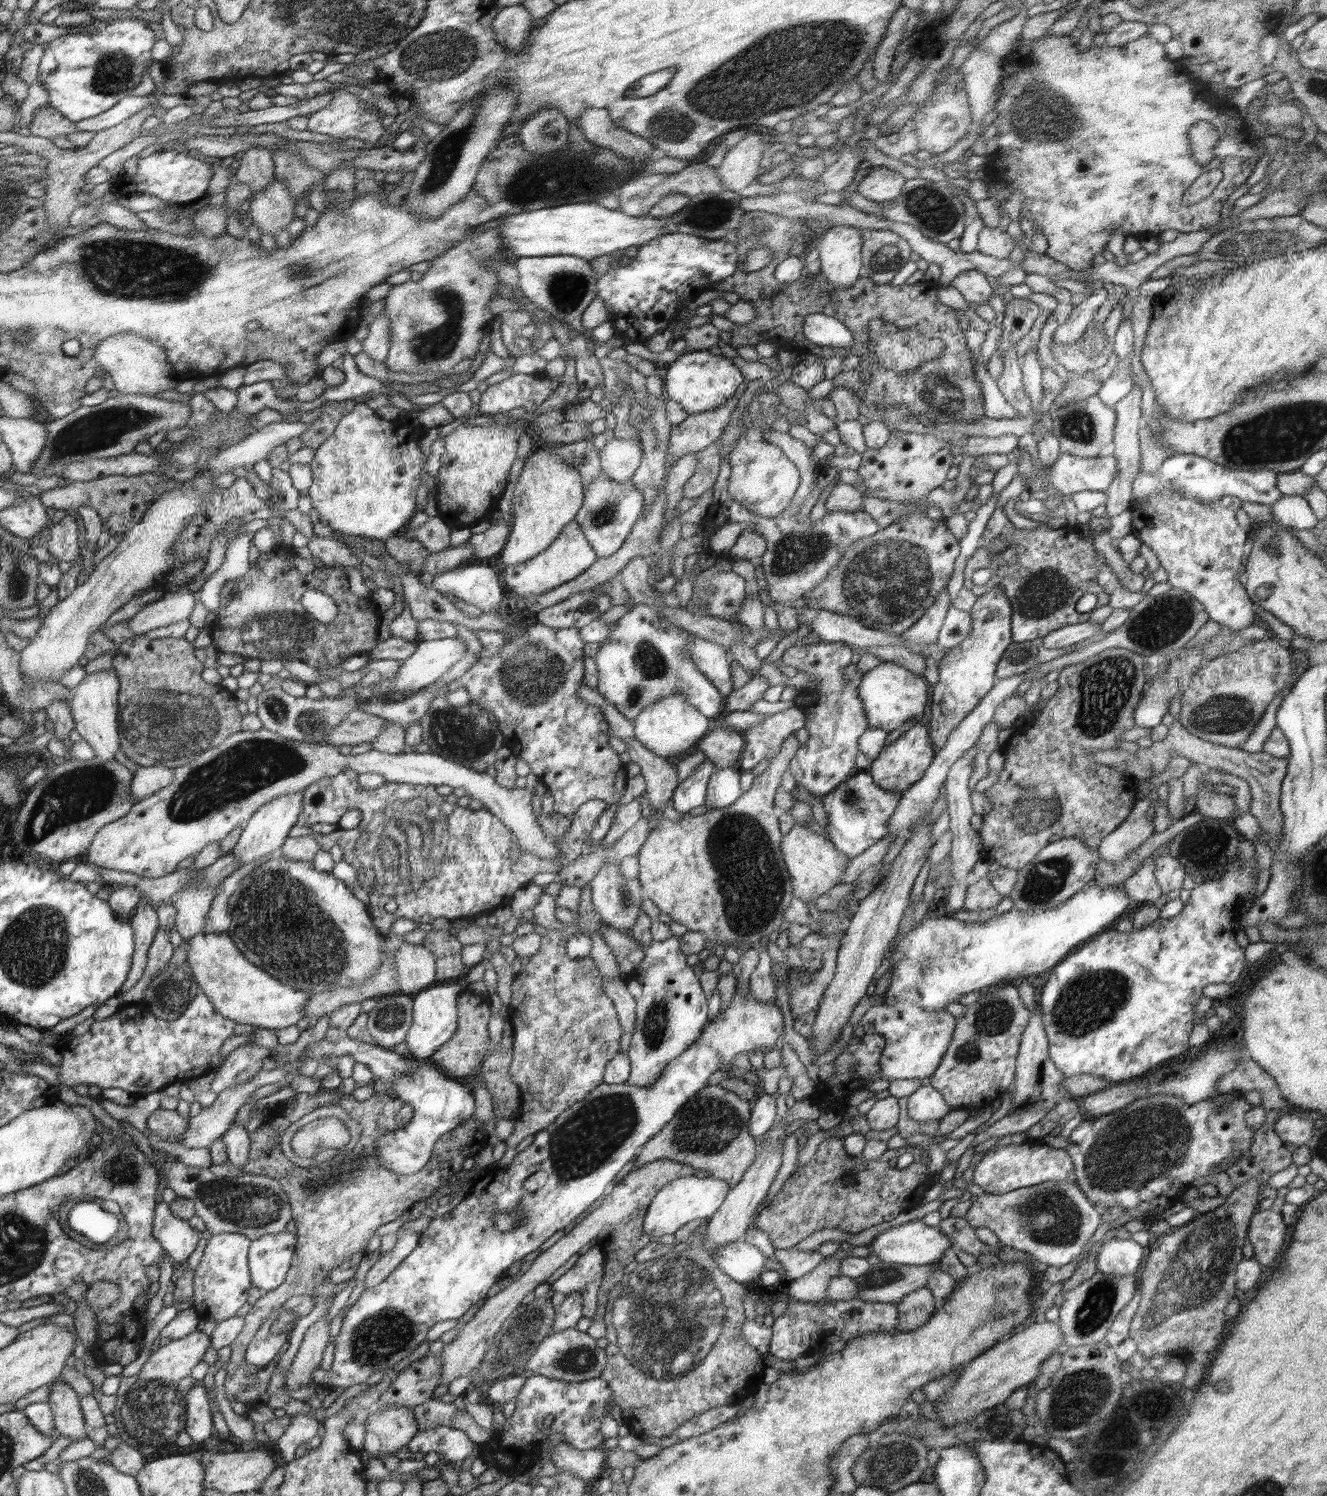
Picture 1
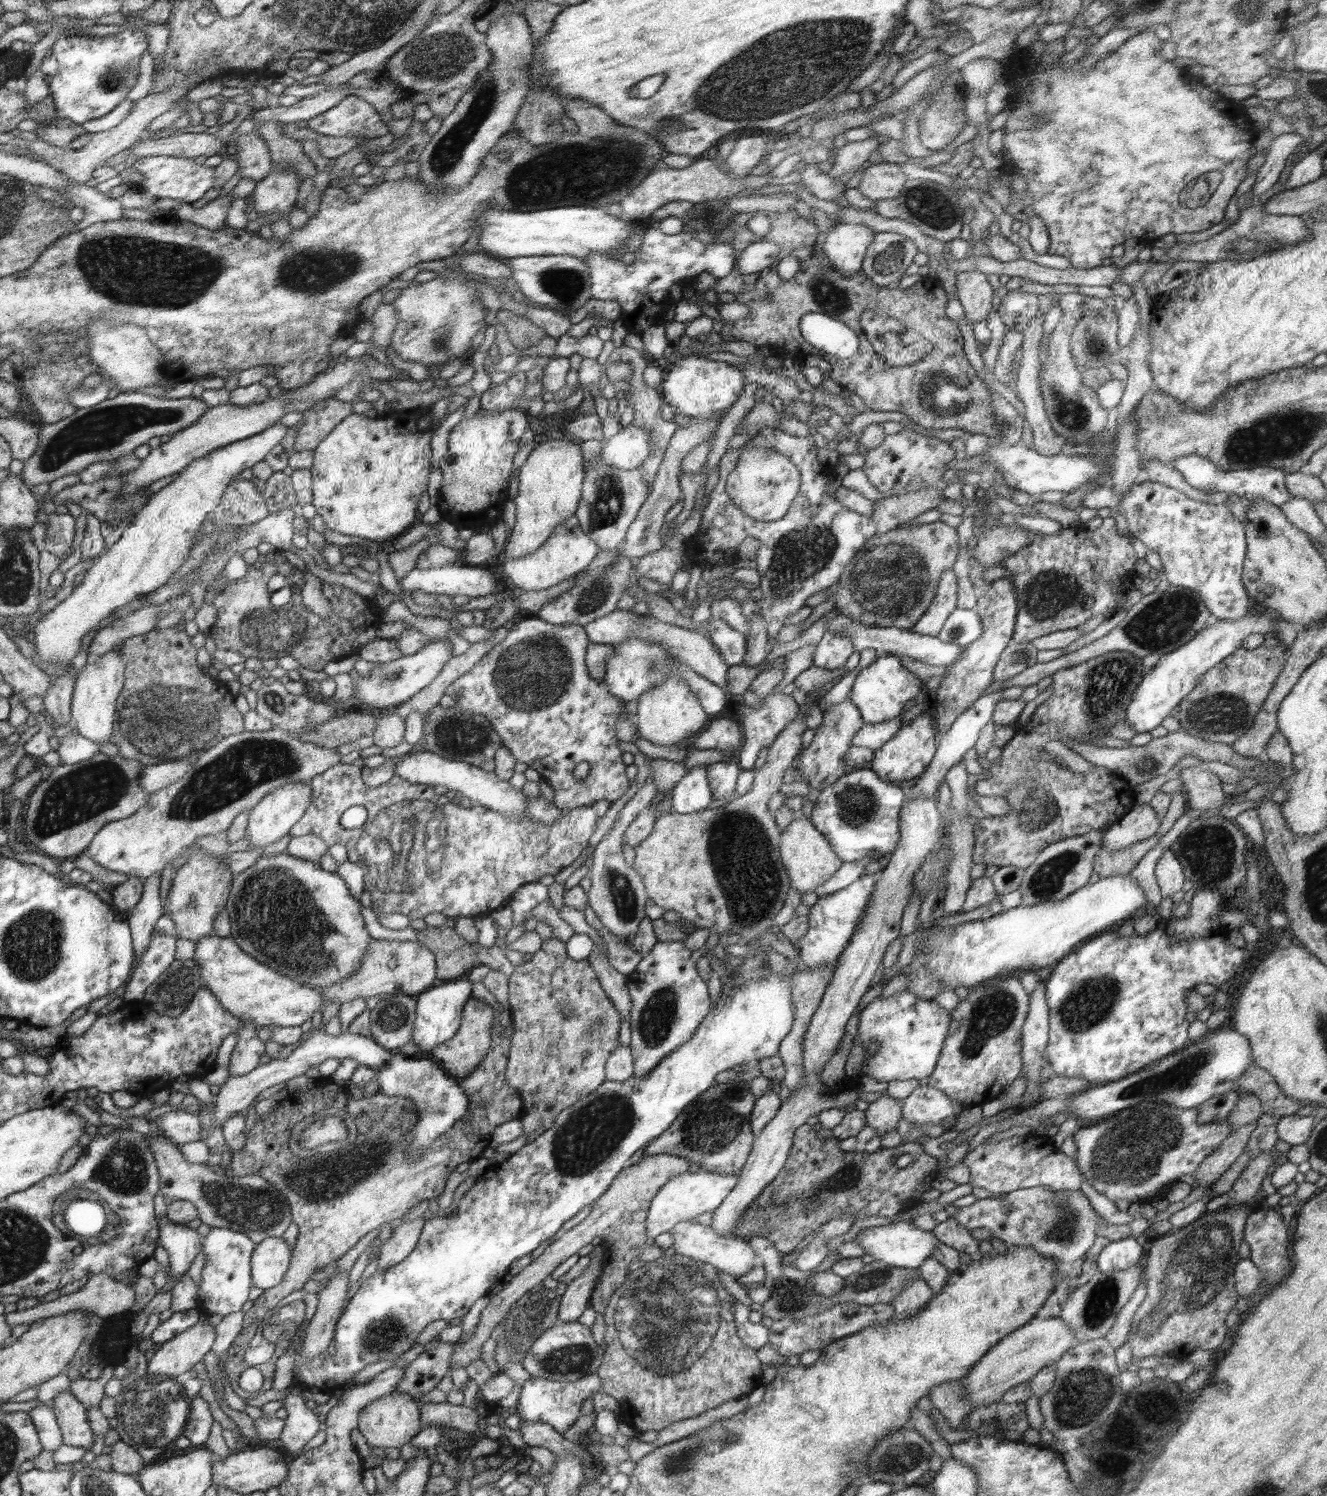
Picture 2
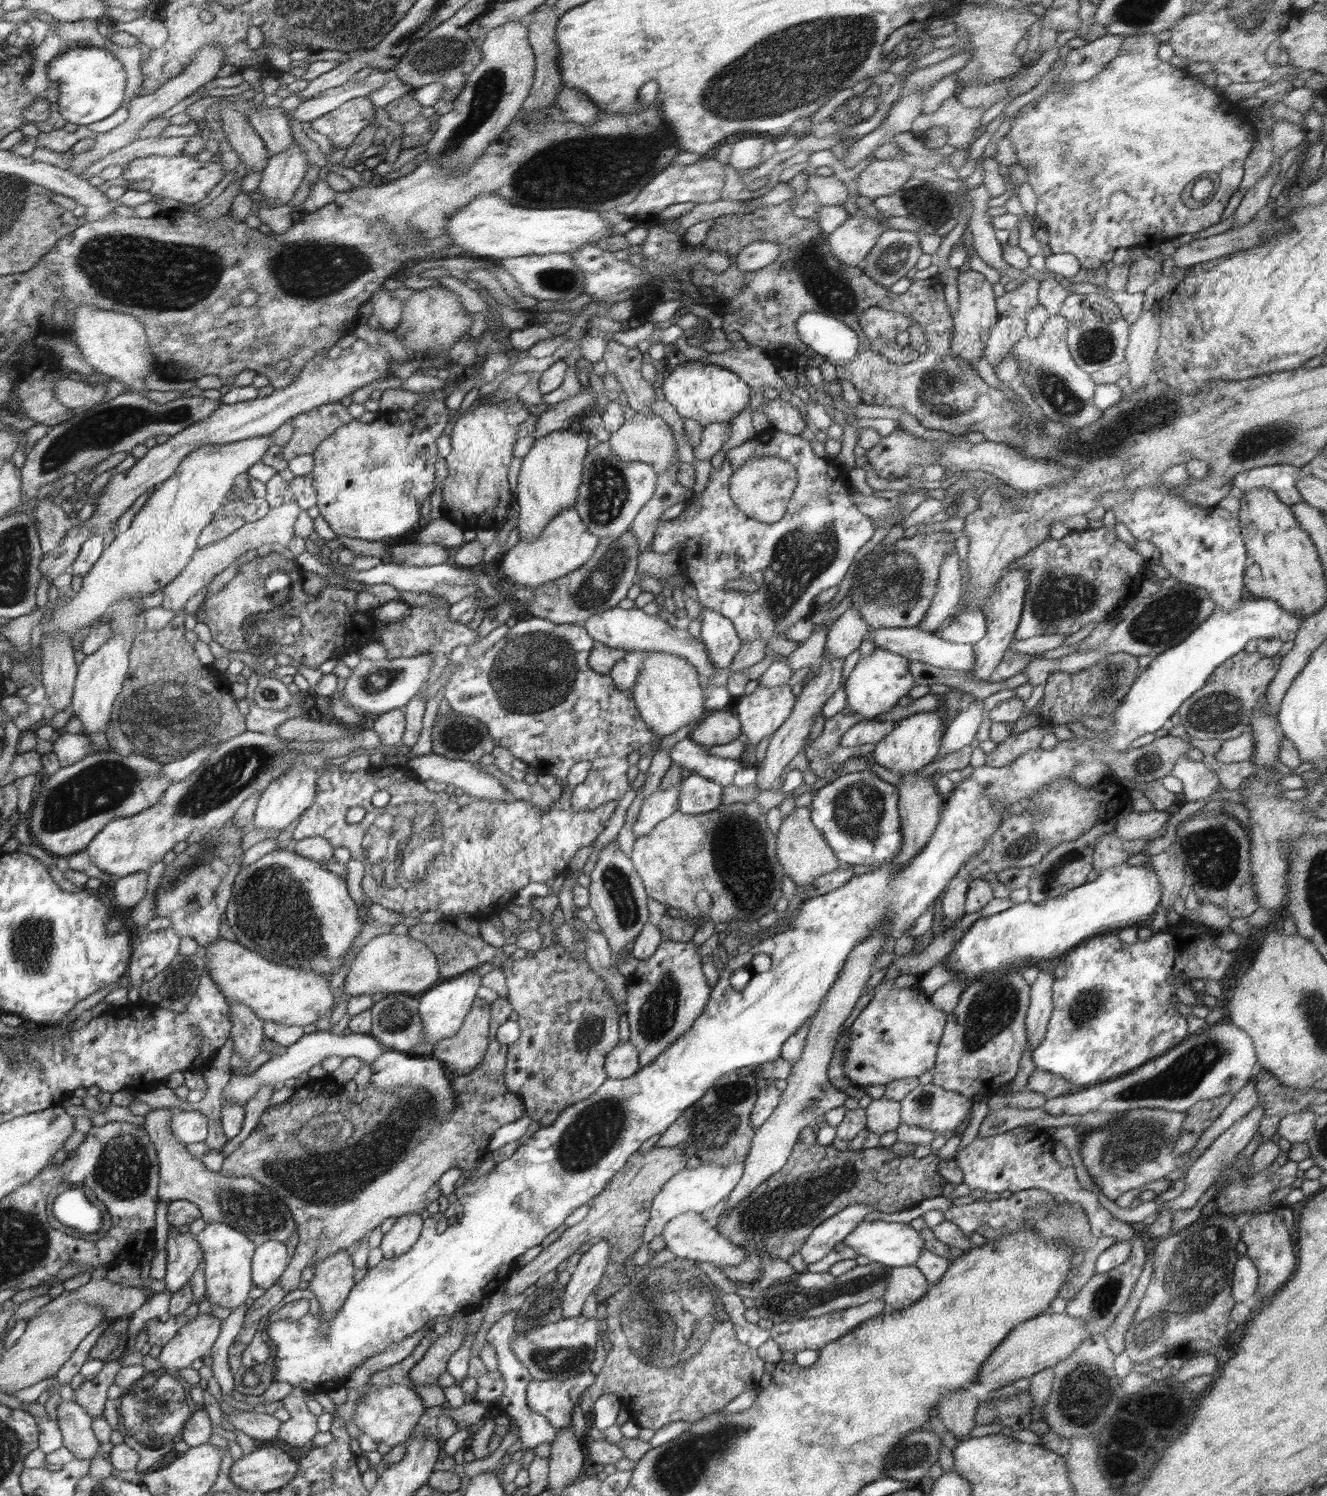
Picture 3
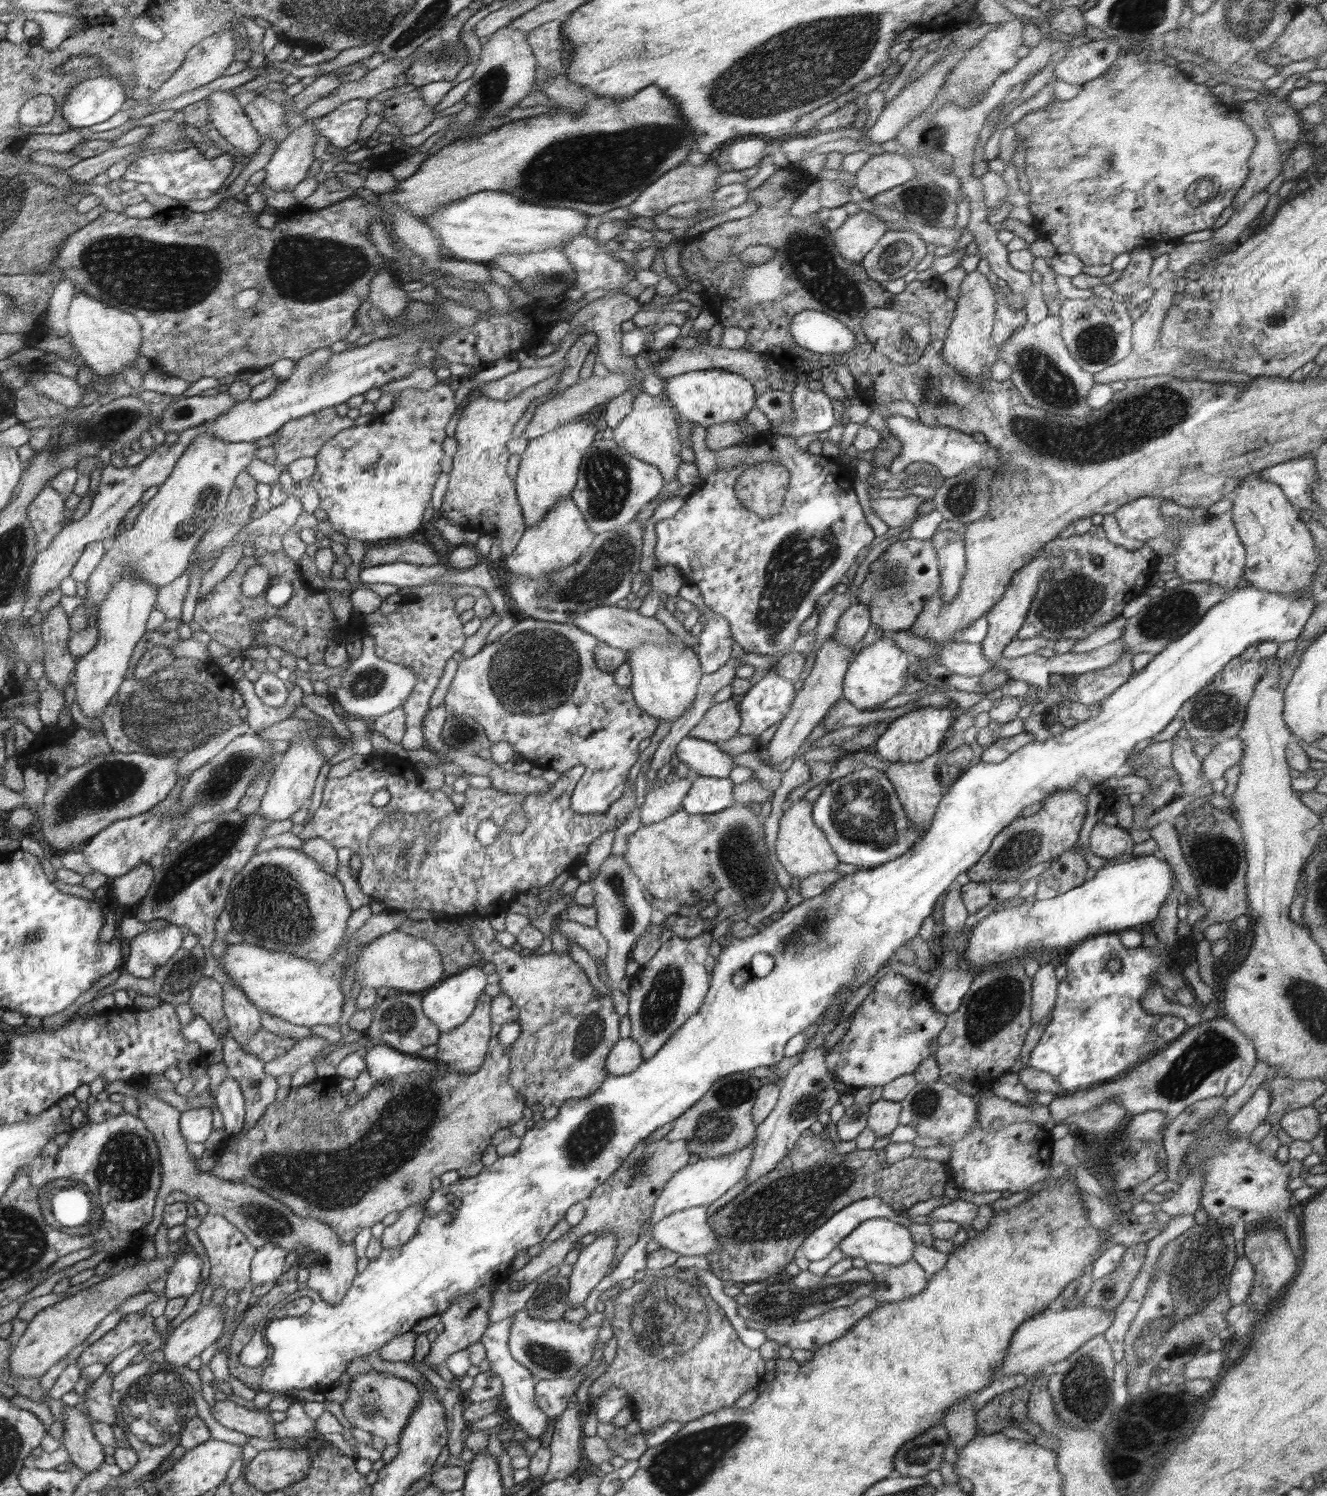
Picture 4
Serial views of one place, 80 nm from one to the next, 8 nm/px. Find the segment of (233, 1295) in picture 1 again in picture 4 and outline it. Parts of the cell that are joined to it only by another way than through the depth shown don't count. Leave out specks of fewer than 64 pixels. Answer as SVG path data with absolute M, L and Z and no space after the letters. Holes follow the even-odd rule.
M203 1213L195 1230L210 1262L209 1284L213 1288L222 1286L224 1290L235 1290L239 1293L251 1282L251 1262L257 1249L247 1240L247 1237L225 1216Z

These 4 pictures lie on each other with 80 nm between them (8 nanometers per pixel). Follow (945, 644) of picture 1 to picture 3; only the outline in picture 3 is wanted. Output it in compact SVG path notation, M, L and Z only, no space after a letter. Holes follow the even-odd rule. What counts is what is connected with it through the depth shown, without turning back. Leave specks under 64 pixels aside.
M966 609L966 612L958 612L938 636L954 644L973 646L986 636L986 632L986 618L981 609Z

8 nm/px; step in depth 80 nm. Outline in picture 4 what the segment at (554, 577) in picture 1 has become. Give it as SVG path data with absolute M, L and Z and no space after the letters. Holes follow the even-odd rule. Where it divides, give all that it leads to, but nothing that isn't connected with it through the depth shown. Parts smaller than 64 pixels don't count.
M572 498L562 499L550 510L540 524L528 525L517 548L505 557L504 562L510 574L524 578L537 578L549 572L562 570L576 563L593 544L596 534L589 528L585 515Z

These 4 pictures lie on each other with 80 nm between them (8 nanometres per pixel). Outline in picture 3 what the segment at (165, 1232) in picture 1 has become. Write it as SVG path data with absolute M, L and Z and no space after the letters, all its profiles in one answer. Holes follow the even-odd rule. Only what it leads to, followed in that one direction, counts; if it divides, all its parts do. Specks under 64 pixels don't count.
M170 1227L166 1240L166 1288L172 1294L179 1291L186 1283L203 1258L203 1250L196 1242L194 1234L180 1232L178 1227Z

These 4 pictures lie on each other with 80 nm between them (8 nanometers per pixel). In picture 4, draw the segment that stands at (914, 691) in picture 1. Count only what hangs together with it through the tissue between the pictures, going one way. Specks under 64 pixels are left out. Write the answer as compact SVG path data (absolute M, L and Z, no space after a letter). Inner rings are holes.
M882 636L875 644L862 648L850 664L845 675L843 698L862 711L870 711L898 695L906 684L911 667L911 659L898 649L894 637Z

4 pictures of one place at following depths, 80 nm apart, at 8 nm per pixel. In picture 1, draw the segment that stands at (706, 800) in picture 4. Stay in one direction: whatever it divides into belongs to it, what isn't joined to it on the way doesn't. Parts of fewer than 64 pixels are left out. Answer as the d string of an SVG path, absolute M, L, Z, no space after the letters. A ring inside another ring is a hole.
M704 760L702 765L680 783L673 792L672 802L677 812L688 814L692 808L698 808L708 798L709 780L717 767L710 760Z

